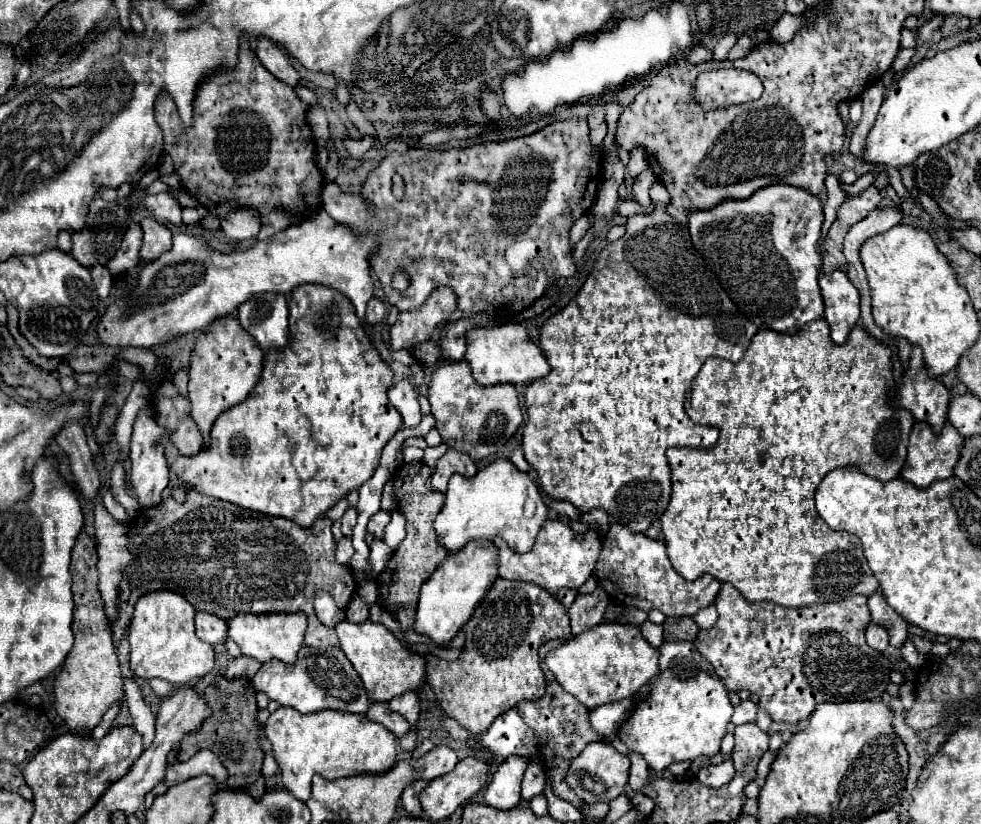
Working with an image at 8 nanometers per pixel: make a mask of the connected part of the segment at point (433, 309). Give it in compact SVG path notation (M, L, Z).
M447 286L433 290L427 302L415 310L399 312L397 322L391 328L391 348L411 350L415 344L427 342L435 326L451 316L457 308L457 294Z

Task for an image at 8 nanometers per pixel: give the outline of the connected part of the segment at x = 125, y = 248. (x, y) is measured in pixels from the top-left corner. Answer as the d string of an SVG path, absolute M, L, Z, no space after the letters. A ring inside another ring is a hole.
M131 222L127 234L123 236L117 254L107 262L107 268L109 268L109 272L113 276L125 274L125 272L133 270L139 264L139 246L141 246L141 240L143 240L141 228Z

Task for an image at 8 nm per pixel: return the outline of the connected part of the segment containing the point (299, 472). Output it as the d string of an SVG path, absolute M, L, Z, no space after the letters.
M297 286L289 296L289 338L287 338L287 346L283 346L279 350L269 350L265 354L261 380L251 390L251 394L249 394L249 398L245 402L229 408L227 412L223 412L215 420L213 430L211 430L209 446L203 446L195 456L183 456L183 454L179 454L175 444L171 444L171 440L161 438L159 442L165 448L165 458L167 458L169 468L185 484L189 484L193 490L197 490L199 494L215 496L219 500L227 500L227 502L237 504L237 506L247 508L247 510L255 510L255 512L263 512L263 514L271 514L271 516L281 516L281 518L291 518L291 520L299 522L299 526L311 526L337 500L347 496L351 490L359 490L373 476L375 468L379 466L381 450L395 436L395 432L401 428L401 414L391 406L391 402L387 398L387 390L391 386L393 386L393 372L381 360L379 352L375 350L371 340L367 338L359 318L355 316L355 306L351 304L351 300L347 296L343 296L343 294L327 288L327 286Z

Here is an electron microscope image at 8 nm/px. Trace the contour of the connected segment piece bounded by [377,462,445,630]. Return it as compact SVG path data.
M423 462L423 464L405 464L399 470L399 474L393 478L399 510L407 518L407 536L389 558L385 570L379 574L377 586L379 586L381 604L395 620L399 620L403 630L411 628L413 624L421 584L435 572L441 560L445 560L443 550L439 550L439 542L435 542L435 530L431 530L431 522L443 508L443 494L427 486L429 476L431 476L431 468Z

